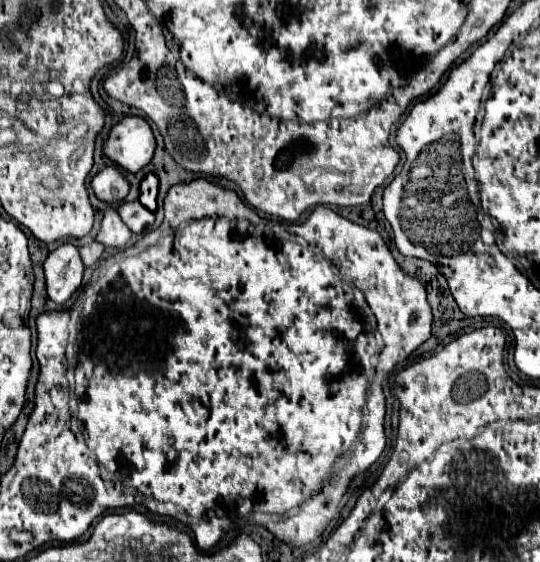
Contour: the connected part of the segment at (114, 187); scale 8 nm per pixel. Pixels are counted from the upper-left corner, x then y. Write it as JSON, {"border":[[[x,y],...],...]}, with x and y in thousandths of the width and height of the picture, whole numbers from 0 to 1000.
{"border":[[[194,295],[187,306],[176,310],[169,331],[180,352],[194,359],[224,359],[239,342],[239,324],[231,310],[213,295]]]}

